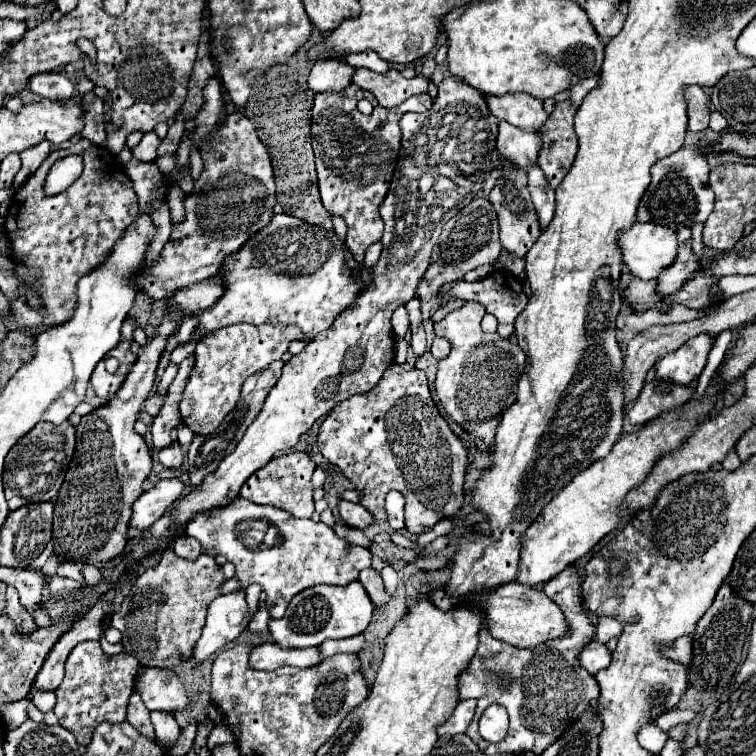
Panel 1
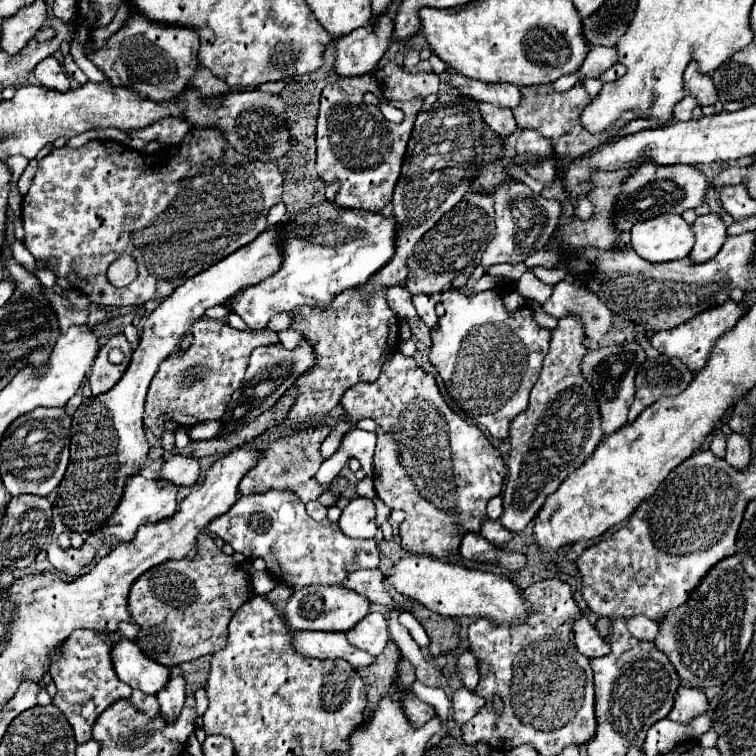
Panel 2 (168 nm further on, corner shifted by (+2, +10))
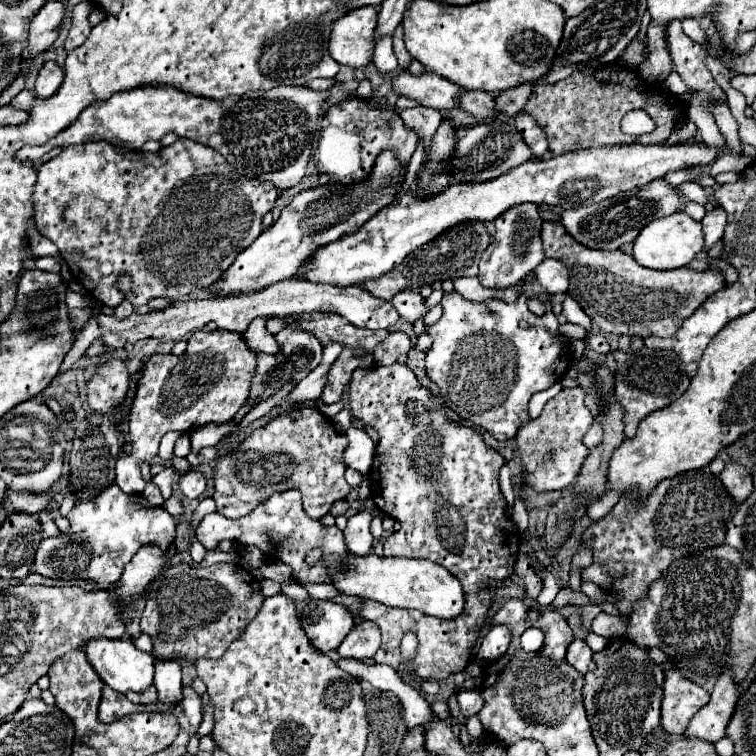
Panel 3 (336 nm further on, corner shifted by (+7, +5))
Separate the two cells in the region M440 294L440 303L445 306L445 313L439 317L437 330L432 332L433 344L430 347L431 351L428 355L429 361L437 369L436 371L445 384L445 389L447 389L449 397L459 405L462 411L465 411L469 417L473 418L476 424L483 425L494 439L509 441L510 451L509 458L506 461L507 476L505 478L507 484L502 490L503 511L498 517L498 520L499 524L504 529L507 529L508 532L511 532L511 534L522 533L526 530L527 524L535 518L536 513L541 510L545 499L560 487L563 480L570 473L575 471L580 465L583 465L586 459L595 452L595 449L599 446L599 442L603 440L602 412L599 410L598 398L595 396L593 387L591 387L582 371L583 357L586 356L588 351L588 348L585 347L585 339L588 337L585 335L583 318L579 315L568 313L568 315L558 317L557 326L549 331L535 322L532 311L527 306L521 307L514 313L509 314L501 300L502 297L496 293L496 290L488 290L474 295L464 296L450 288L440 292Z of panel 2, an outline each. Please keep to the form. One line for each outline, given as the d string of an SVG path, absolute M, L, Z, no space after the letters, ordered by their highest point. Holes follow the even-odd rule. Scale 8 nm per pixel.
M450 288L440 294L445 313L439 317L437 330L432 332L429 361L437 369L449 397L462 411L473 418L476 424L483 425L494 439L508 440L511 420L527 409L531 388L538 381L550 347L551 333L535 322L527 306L509 314L496 290L464 296Z
M568 313L557 318L557 326L550 331L550 347L545 356L541 373L534 387L531 388L527 409L511 420L508 441L510 444L509 458L506 461L507 484L502 490L503 511L498 517L499 524L511 534L522 533L538 511L545 499L560 487L570 473L595 452L599 442L603 440L602 412L599 410L598 398L593 387L582 371L583 357L588 348L585 347L585 324L583 318Z

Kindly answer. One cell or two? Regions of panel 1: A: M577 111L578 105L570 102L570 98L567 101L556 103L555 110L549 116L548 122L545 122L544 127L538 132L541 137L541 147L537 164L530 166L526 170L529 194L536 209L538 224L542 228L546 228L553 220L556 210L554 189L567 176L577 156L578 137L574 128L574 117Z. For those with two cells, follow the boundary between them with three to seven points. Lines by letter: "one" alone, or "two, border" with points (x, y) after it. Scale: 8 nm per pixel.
A: two, border (538, 163), (546, 181), (553, 190)

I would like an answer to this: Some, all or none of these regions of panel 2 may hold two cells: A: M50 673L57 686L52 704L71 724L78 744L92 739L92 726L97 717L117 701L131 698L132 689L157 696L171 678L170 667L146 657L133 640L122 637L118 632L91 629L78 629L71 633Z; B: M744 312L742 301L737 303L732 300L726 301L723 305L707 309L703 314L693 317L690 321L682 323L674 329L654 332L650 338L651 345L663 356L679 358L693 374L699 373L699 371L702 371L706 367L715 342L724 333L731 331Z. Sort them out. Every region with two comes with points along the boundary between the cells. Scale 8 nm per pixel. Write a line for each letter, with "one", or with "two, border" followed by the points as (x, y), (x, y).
A: two, border (121, 636), (111, 650), (112, 666), (114, 672), (132, 688)
B: one

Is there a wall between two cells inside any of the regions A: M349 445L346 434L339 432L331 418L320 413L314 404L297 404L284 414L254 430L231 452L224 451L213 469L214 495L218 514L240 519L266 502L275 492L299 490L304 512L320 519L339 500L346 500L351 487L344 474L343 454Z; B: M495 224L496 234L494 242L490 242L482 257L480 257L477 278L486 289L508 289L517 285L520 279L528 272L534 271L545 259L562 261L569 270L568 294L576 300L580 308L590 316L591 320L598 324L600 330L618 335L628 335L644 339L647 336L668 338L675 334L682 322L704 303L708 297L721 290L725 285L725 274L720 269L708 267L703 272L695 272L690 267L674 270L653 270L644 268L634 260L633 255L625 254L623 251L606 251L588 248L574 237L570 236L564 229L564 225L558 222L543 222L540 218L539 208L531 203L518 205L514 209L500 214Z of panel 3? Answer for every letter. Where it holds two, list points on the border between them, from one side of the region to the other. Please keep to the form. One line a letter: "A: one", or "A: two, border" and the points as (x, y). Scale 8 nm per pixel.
A: one
B: two, border (543, 222), (539, 235), (542, 253), (545, 258)

